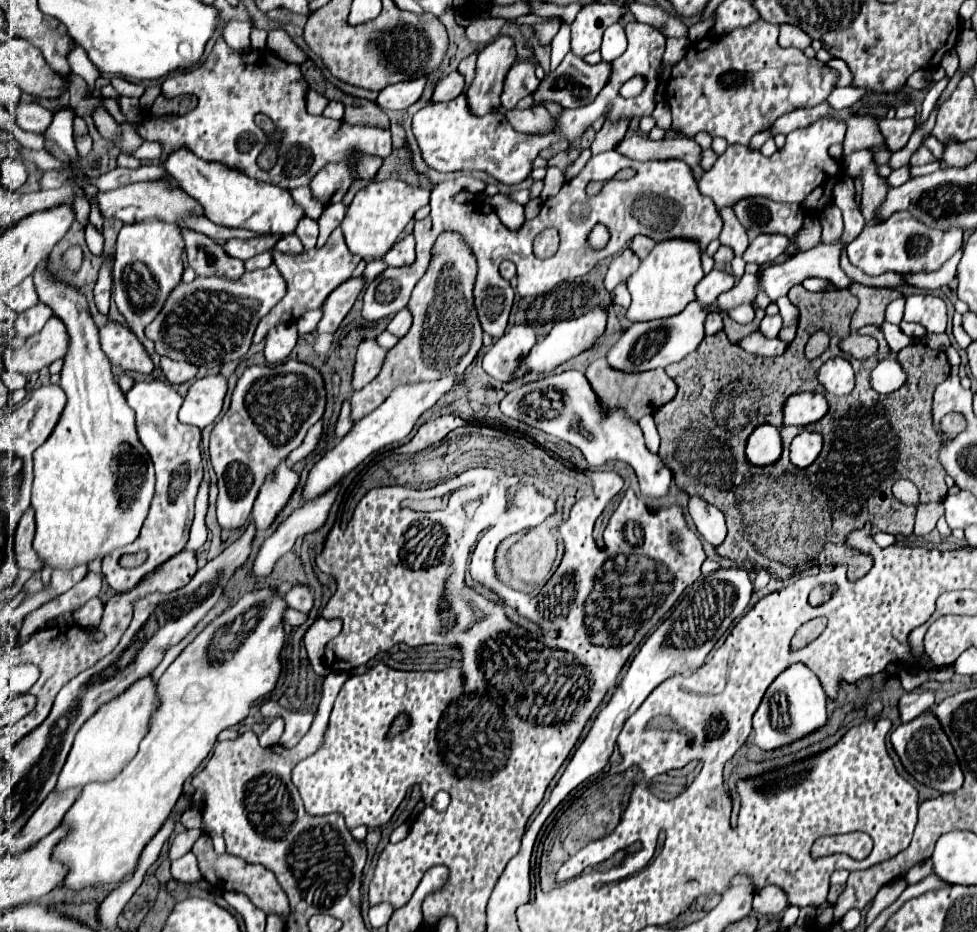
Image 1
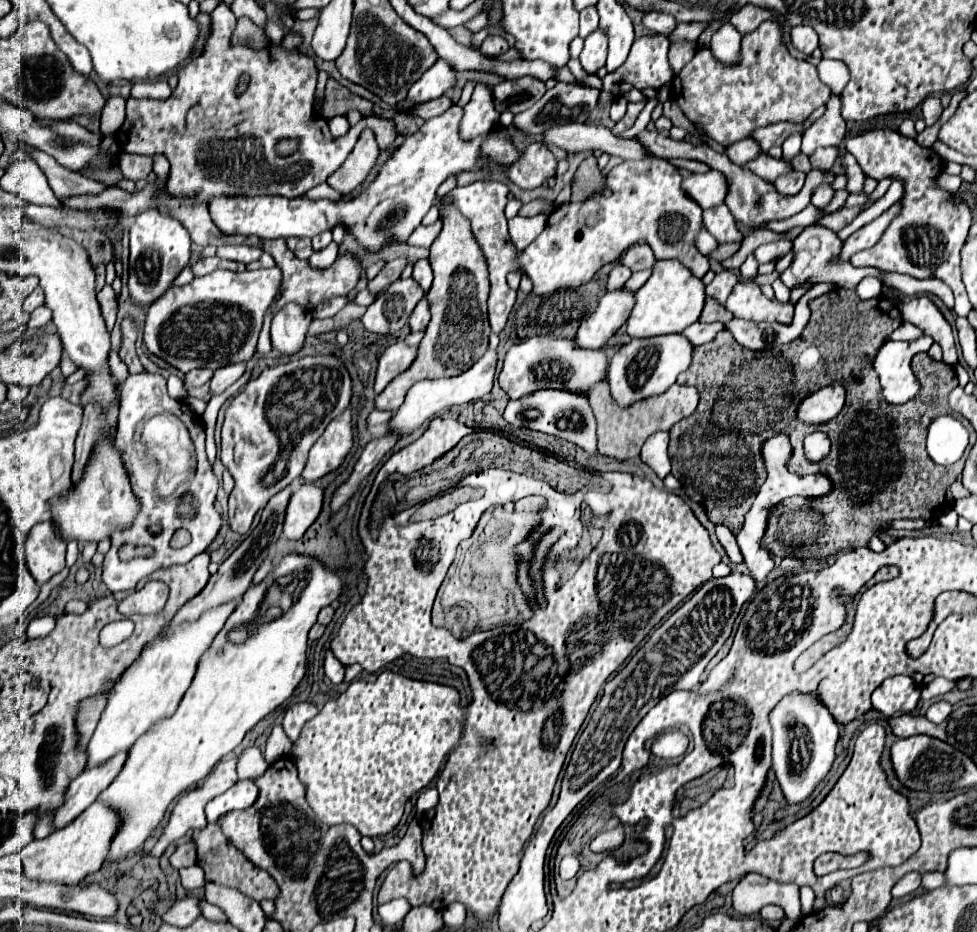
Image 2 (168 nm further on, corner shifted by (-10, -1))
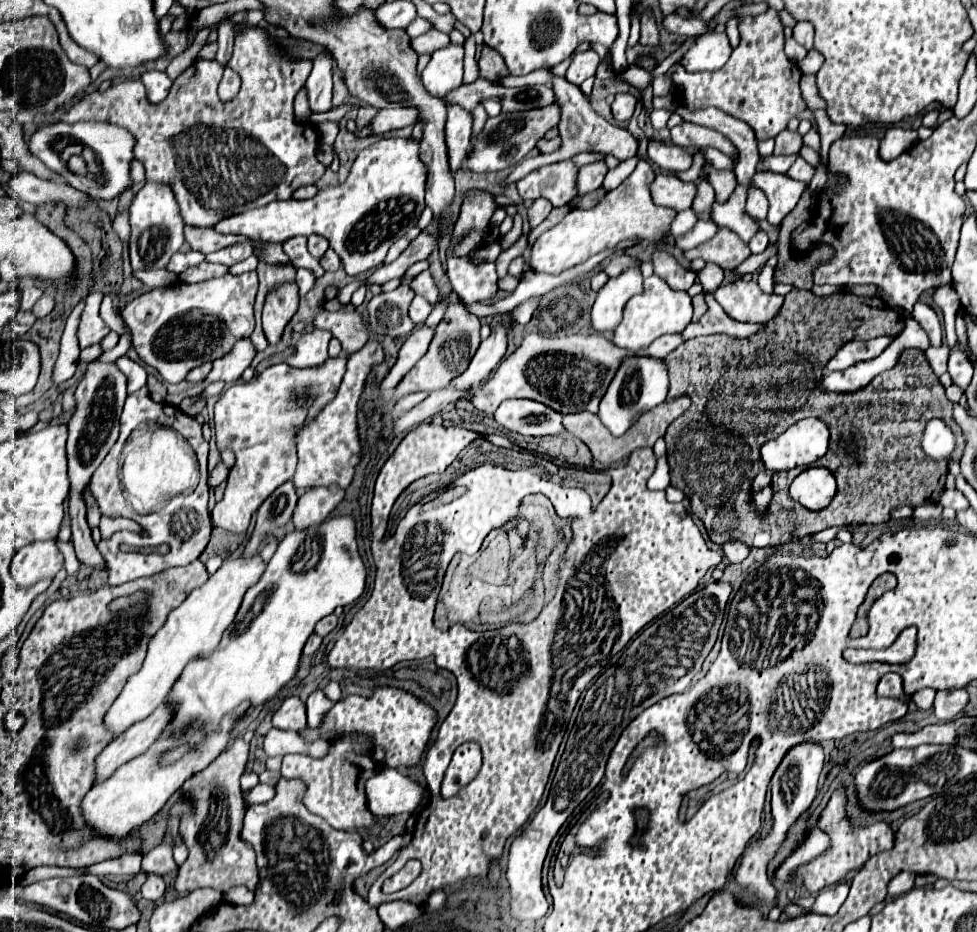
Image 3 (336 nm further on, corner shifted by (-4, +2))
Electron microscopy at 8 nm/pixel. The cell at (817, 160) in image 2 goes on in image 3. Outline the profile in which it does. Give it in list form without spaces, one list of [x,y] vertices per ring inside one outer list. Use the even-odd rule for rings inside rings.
[[[796,153],[796,155],[784,155],[784,157],[776,157],[776,155],[770,155],[770,157],[764,157],[762,161],[760,161],[760,165],[758,165],[758,171],[774,171],[774,173],[786,173],[792,165],[794,165],[794,161],[798,159],[800,155]]]

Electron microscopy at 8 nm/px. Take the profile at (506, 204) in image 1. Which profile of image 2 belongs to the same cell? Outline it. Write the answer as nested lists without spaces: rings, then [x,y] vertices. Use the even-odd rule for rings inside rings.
[[[538,214],[534,218],[522,218],[522,216],[514,216],[510,220],[510,238],[514,242],[514,246],[518,250],[524,250],[542,230],[546,224],[546,216]]]

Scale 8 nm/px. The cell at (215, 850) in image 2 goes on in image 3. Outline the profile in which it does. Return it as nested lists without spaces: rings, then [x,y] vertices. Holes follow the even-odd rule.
[[[236,739],[226,751],[222,751],[212,765],[194,773],[190,781],[182,785],[194,799],[196,813],[180,819],[180,837],[188,847],[188,859],[178,867],[176,891],[188,893],[200,887],[212,887],[226,893],[232,887],[244,885],[256,891],[260,873],[254,859],[254,849],[240,837],[244,819],[244,801],[240,795],[240,775],[246,769],[248,743]]]

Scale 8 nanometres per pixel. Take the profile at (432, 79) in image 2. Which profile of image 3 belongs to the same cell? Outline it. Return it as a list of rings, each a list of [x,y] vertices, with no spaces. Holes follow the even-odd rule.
[[[448,45],[432,53],[430,63],[422,71],[422,83],[434,97],[446,97],[462,85],[462,45]]]

